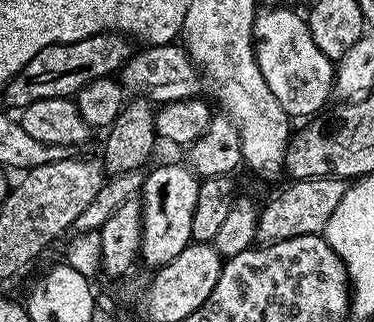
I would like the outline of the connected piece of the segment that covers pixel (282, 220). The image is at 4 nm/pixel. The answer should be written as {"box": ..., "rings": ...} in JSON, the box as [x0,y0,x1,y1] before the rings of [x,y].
{"box":[255,174,349,244],"rings":[[[330,174],[317,175],[314,179],[297,179],[290,185],[292,187],[285,188],[276,199],[262,204],[255,230],[255,239],[260,244],[326,232],[329,217],[333,217],[333,209],[337,209],[341,197],[345,197],[349,183],[342,177]]]}

